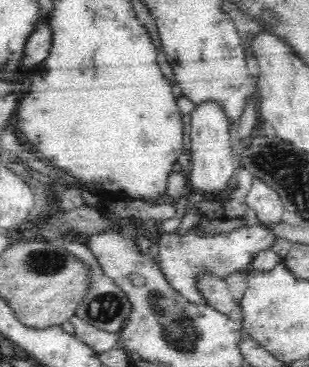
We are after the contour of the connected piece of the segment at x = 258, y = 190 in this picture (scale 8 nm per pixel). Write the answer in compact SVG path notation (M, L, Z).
M255 177L247 194L247 205L254 210L265 227L282 221L284 206L278 192L264 180Z

